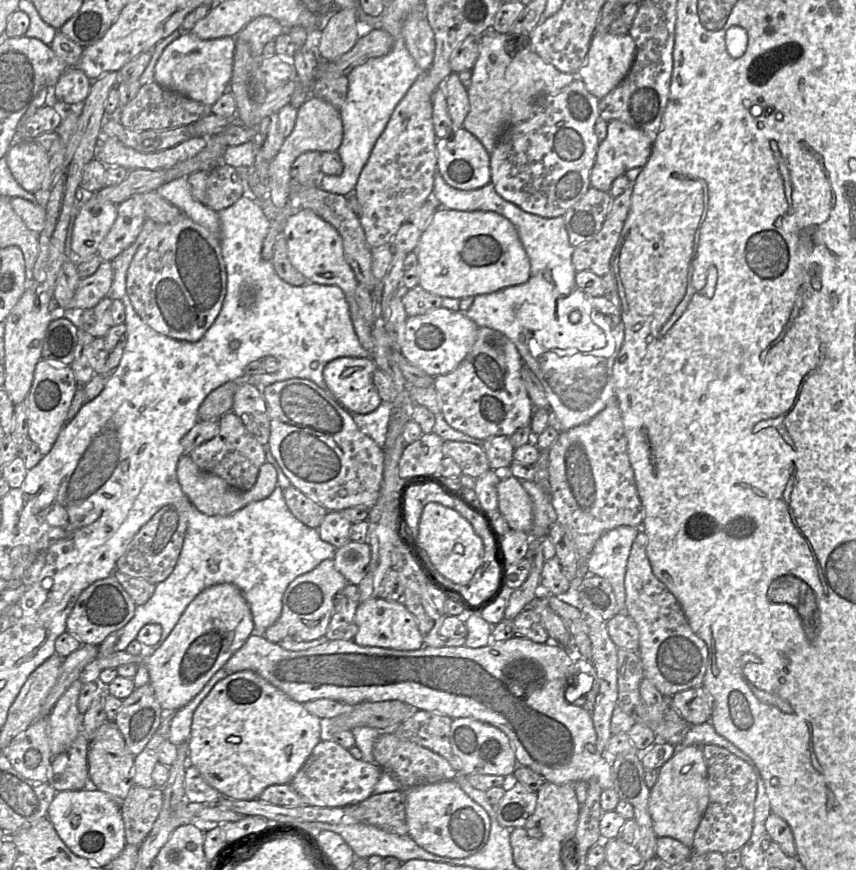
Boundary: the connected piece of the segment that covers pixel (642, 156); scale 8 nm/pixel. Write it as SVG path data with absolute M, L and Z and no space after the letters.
M610 120L607 127L607 135L600 142L596 153L594 165L590 172L590 184L592 187L609 192L612 182L619 176L635 167L644 167L653 147L653 136L634 128L620 120Z

